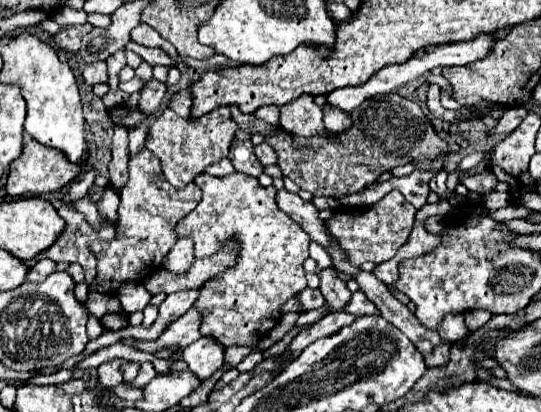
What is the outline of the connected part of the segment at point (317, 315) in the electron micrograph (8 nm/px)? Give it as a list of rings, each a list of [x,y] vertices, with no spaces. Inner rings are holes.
[[[325,304],[319,309],[315,309],[309,311],[308,313],[302,314],[298,318],[296,322],[296,326],[305,326],[305,325],[313,324],[317,322],[319,319],[321,319],[323,316],[325,316],[326,314],[327,314],[327,306]]]

